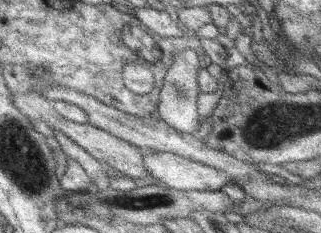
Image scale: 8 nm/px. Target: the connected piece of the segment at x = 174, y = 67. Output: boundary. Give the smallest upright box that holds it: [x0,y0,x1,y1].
[157,47,201,134]

